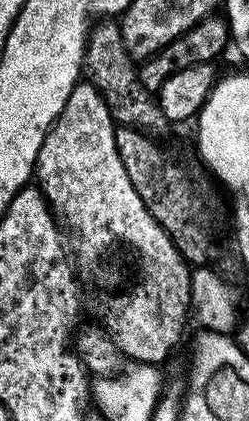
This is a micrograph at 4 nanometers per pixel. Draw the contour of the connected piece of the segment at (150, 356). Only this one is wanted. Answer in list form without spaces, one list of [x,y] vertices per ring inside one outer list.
[[[93,83],[75,85],[61,115],[46,132],[38,152],[36,177],[51,209],[65,224],[67,221],[74,232],[74,241],[78,244],[76,261],[81,276],[94,284],[98,301],[102,304],[101,324],[121,346],[125,356],[129,360],[131,357],[131,362],[154,367],[159,364],[157,361],[169,359],[170,352],[181,343],[186,333],[186,316],[190,317],[192,313],[192,269],[168,231],[156,223],[136,187],[132,187],[132,179],[128,179],[128,171],[124,171],[124,163],[118,154],[115,128],[114,117],[97,86]]]

